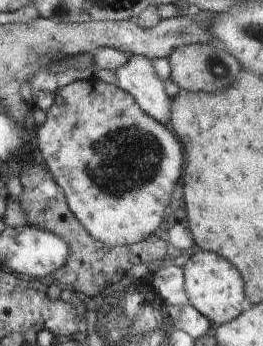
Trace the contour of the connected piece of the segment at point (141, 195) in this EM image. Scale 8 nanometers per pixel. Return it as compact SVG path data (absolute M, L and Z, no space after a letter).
M90 78L58 88L54 94L53 105L46 110L45 122L37 126L36 136L47 168L63 190L71 212L103 244L118 247L143 240L161 224L175 184L181 178L181 144L168 127L145 114L133 95L116 84Z

